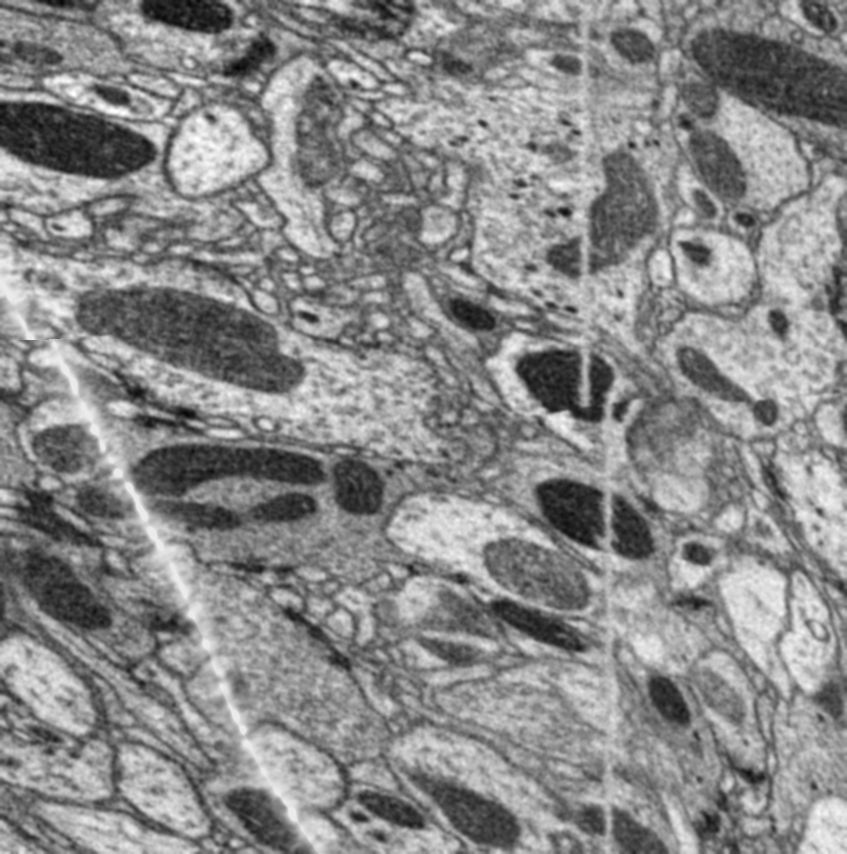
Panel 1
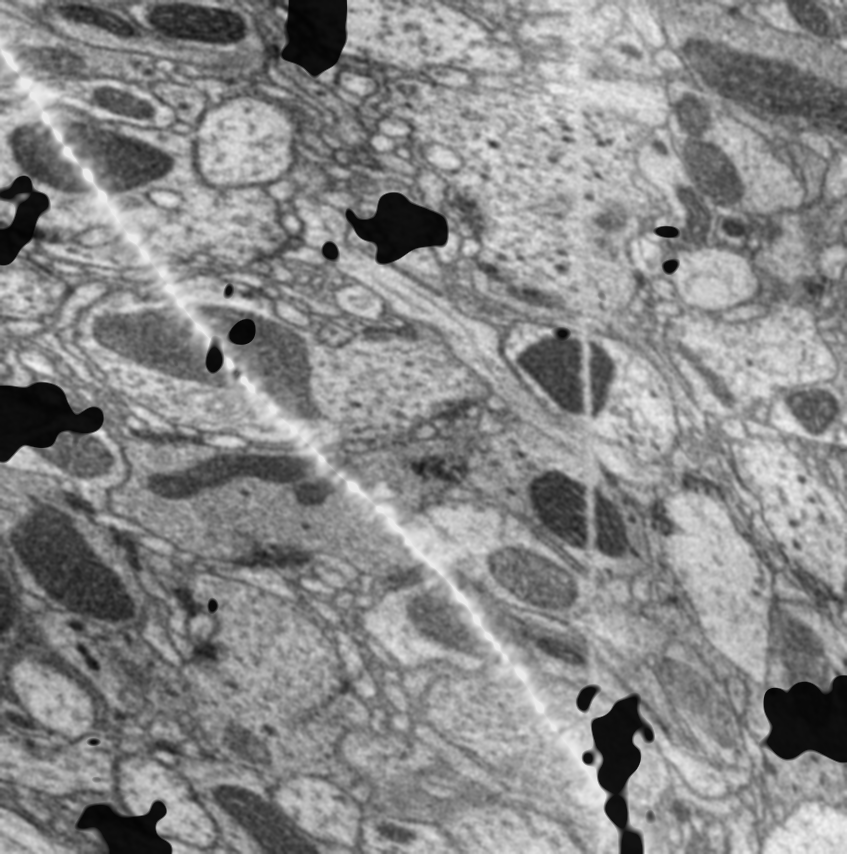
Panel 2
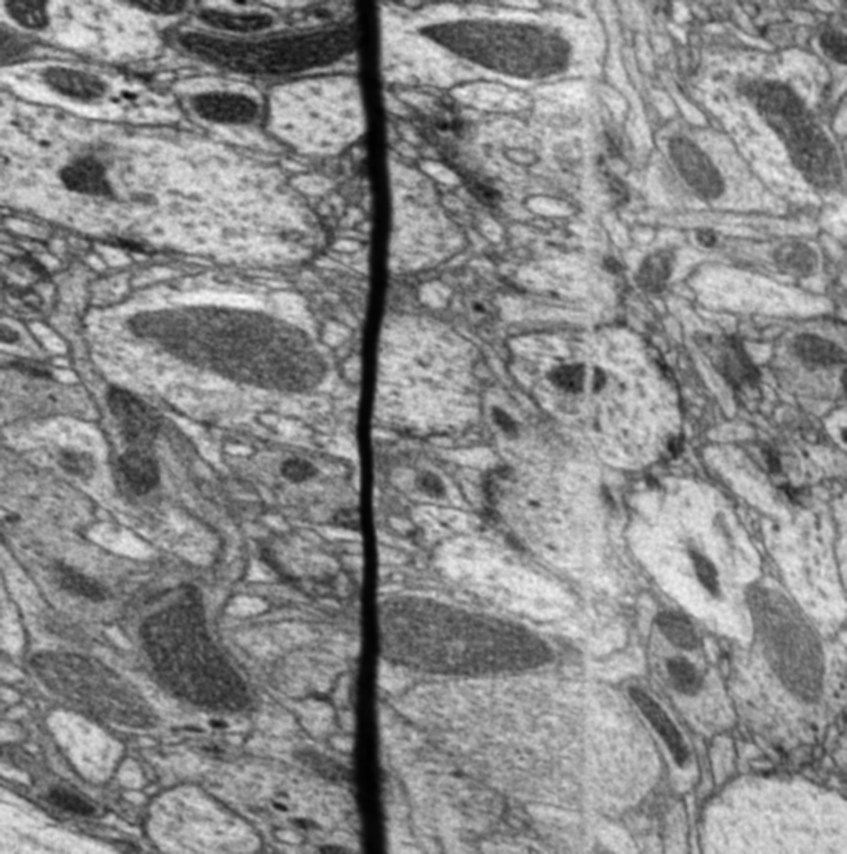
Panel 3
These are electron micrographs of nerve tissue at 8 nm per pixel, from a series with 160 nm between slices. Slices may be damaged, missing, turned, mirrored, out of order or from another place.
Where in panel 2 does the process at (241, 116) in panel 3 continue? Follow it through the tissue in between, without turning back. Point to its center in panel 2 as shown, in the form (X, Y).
(189, 103)

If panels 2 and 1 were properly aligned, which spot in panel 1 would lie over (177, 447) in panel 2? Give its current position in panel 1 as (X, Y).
(169, 442)

